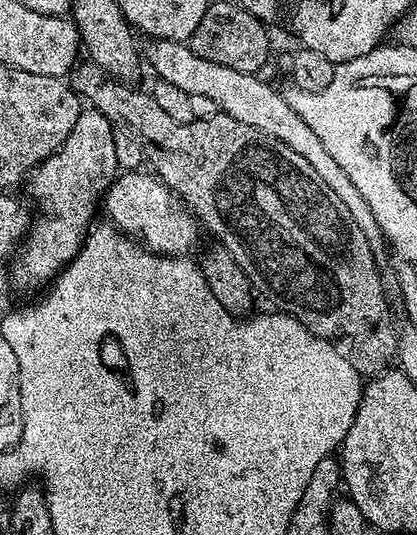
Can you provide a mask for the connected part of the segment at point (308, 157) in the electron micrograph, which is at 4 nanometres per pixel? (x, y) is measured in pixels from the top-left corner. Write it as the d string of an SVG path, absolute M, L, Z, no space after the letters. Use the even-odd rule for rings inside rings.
M154 39L147 43L150 44L147 47L145 44L144 47L145 62L146 59L150 62L151 69L159 75L157 78L161 82L176 85L176 89L184 89L184 93L193 95L199 100L211 99L218 106L215 108L221 114L236 117L236 121L244 121L244 125L252 125L268 137L288 145L292 153L300 153L300 157L304 157L304 161L308 161L308 165L312 165L312 169L320 173L324 185L328 185L328 189L332 189L332 193L340 197L344 209L348 209L348 217L356 221L356 229L364 233L371 249L376 253L381 252L384 240L380 225L376 221L376 213L368 209L368 201L364 201L360 189L356 189L348 173L344 173L344 169L336 165L332 153L328 153L328 149L324 149L324 145L321 144L320 137L316 137L316 133L312 133L312 129L308 129L306 122L296 114L296 109L288 105L286 96L281 90L277 91L276 88L269 87L264 80L258 79L262 77L257 74L249 75L240 73L236 69L228 69L228 65L216 65L216 61L208 61L200 57L185 42L177 39Z

